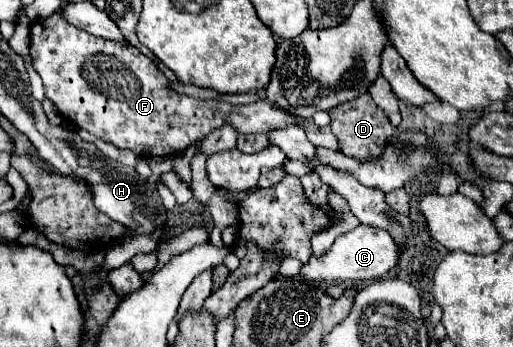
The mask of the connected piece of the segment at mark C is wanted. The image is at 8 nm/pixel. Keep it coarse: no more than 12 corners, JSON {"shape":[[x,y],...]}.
{"shape":[[358,225],[302,267],[328,283],[380,279],[400,263],[388,231]]}

